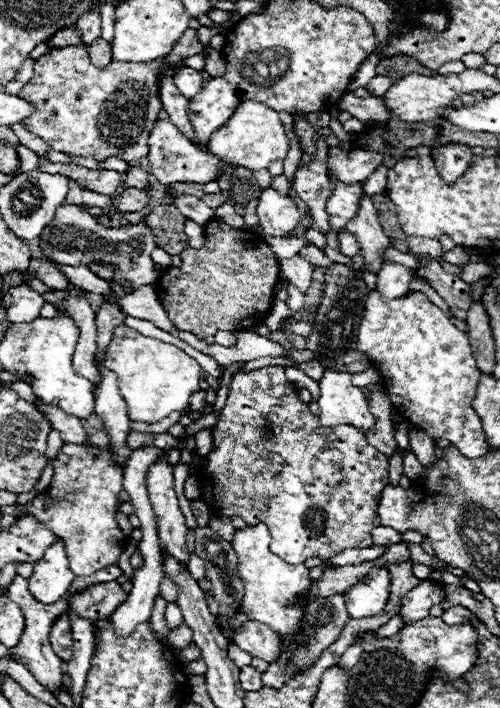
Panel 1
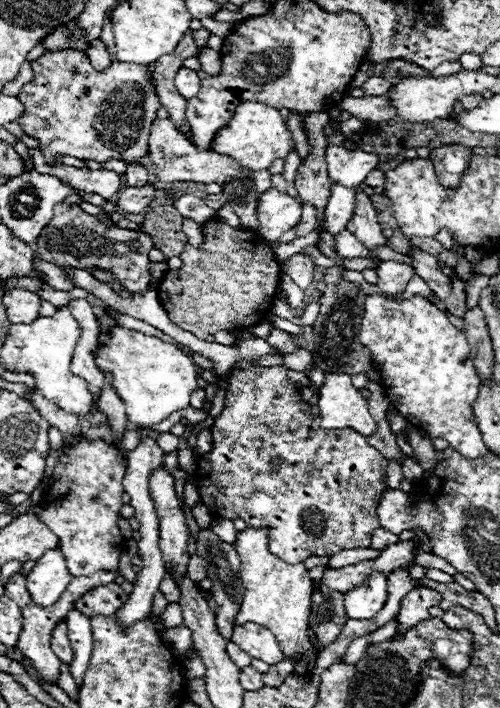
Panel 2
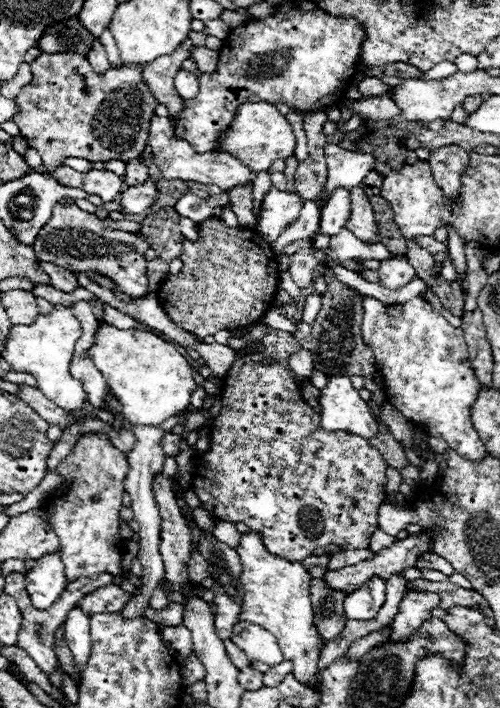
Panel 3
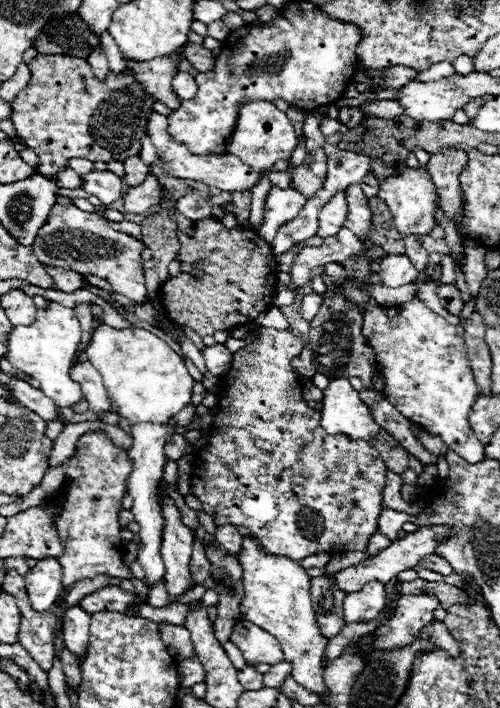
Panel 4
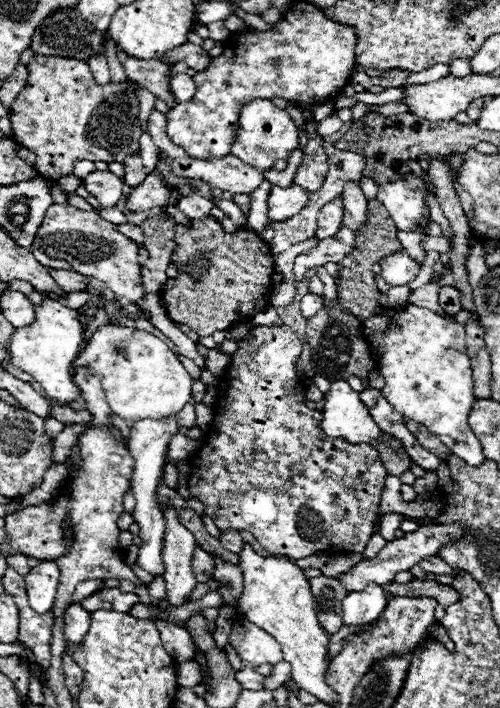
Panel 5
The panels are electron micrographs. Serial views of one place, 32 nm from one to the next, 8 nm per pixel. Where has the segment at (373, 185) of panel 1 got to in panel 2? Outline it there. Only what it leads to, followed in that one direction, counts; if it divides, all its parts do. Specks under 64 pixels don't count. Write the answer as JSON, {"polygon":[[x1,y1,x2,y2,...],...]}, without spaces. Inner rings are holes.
{"polygon":[[372,170,372,174,368,174,368,178,360,184,360,188,368,196,382,194,382,190,384,190,384,172,382,170]]}

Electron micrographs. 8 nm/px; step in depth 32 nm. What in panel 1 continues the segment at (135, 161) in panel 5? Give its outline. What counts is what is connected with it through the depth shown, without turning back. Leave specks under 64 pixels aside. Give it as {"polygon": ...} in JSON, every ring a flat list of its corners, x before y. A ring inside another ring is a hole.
{"polygon":[[130,166,128,172,126,172,126,182,124,182,126,188,148,188,148,172,144,172,142,168,138,166]]}

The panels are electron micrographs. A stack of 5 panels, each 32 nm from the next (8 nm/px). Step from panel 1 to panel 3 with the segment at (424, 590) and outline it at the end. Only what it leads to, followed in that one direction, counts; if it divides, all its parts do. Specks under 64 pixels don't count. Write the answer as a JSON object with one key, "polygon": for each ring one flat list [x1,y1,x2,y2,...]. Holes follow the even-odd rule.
{"polygon":[[410,592,400,600,398,614,390,622,390,638,386,640,388,644,392,642,408,642,416,628,422,626,422,622,430,620,430,612,438,608,440,598,438,594,432,592]]}

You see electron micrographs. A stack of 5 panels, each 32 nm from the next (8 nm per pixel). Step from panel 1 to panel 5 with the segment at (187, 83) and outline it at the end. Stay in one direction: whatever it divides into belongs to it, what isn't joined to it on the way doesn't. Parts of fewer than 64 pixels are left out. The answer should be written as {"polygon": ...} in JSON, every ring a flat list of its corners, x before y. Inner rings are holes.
{"polygon":[[178,74,176,78,170,80,170,90,172,90,172,96,176,98,176,102,182,104,182,102,192,100,196,86,194,86,194,80,188,74]]}

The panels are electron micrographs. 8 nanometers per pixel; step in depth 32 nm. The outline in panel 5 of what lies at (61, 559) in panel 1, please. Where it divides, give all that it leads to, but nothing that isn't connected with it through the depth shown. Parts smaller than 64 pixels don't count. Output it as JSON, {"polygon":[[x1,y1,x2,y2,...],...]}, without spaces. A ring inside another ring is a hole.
{"polygon":[[54,560,40,562,26,574,24,580,26,580,26,592,28,592,28,602,30,602,32,610,36,610,40,614,50,612,50,608,54,604,58,578,60,578,60,572,58,572]]}

